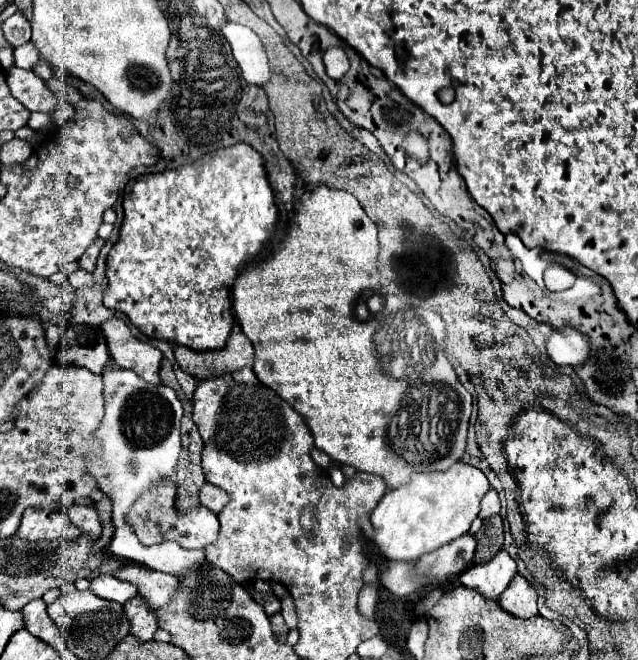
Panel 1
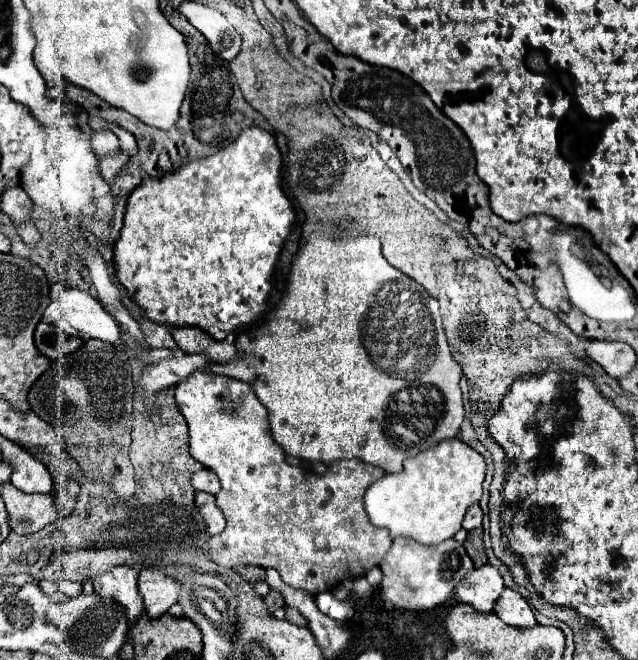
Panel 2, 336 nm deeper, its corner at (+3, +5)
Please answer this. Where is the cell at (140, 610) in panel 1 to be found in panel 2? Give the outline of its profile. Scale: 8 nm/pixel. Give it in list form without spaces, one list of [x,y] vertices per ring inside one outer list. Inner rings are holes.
[[[148,568],[140,572],[138,590],[144,598],[144,612],[150,618],[160,618],[176,602],[180,586],[170,576]]]

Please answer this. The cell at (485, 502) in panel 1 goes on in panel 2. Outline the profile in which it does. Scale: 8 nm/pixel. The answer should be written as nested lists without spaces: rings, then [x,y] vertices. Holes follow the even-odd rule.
[[[478,504],[470,506],[468,512],[466,512],[466,518],[464,518],[464,524],[462,528],[466,530],[474,530],[474,528],[480,528],[482,526],[482,508]]]

